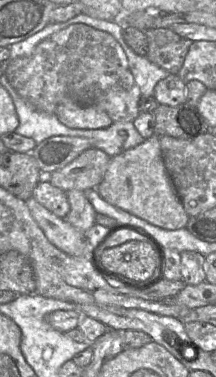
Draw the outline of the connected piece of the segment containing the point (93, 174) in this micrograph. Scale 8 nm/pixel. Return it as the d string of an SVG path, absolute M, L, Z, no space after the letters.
M89 148L66 166L52 172L49 182L65 192L72 189L97 189L102 181L110 156L98 148Z

